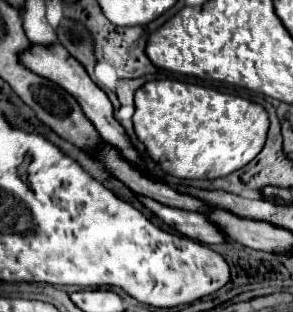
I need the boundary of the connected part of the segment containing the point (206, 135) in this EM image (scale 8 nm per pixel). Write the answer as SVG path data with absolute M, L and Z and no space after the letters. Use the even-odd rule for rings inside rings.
M173 79L145 83L135 93L133 125L147 155L177 179L217 179L253 161L267 139L267 111L243 97Z

